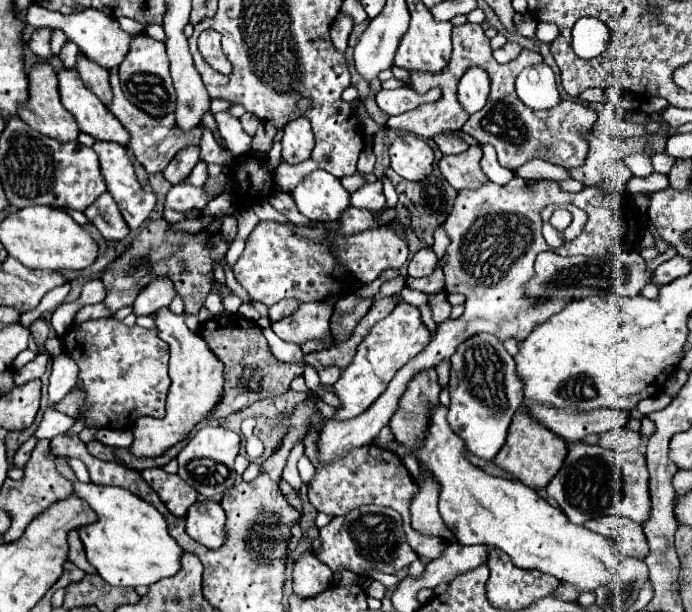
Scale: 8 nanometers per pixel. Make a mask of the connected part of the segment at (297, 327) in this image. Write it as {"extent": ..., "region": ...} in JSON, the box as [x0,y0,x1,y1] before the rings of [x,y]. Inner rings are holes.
{"extent":[271,302,331,348],"region":[[[309,302],[309,304],[299,304],[297,310],[271,324],[271,330],[285,342],[293,342],[303,346],[309,340],[319,340],[327,348],[331,346],[331,306],[325,302]]]}

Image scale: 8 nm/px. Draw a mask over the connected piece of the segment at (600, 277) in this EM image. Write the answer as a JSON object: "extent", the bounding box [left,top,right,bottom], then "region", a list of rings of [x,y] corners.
{"extent":[527,250,653,298],"region":[[[545,250],[537,256],[535,262],[535,276],[527,284],[527,294],[535,294],[535,298],[587,298],[587,296],[607,296],[607,294],[617,294],[617,296],[637,296],[643,286],[651,284],[653,272],[647,268],[647,262],[641,258],[639,252],[619,252],[607,258],[583,258],[583,256],[571,256],[563,258],[555,250]]]}

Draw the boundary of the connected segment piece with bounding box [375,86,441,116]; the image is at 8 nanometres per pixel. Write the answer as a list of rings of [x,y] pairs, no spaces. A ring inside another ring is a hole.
[[[403,86],[403,88],[397,88],[397,90],[385,90],[381,88],[375,96],[377,100],[377,106],[389,114],[389,116],[395,116],[395,114],[403,114],[411,108],[417,108],[419,104],[434,102],[441,97],[440,88],[433,88],[424,95],[417,94],[415,90]]]

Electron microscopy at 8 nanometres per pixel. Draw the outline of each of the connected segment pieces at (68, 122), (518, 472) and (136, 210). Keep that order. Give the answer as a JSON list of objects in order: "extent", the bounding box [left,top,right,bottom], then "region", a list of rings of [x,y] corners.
[{"extent":[19,62,79,142],"region":[[[35,62],[29,70],[29,98],[25,102],[19,104],[19,118],[23,122],[27,122],[33,130],[51,136],[55,140],[67,142],[67,140],[75,140],[79,134],[77,122],[73,118],[71,112],[67,112],[59,100],[59,92],[57,92],[57,72],[51,64],[47,62]]]},{"extent":[493,408,567,488],"region":[[[521,408],[509,426],[507,440],[505,440],[503,448],[493,458],[493,466],[515,476],[517,480],[527,484],[529,488],[545,488],[551,482],[551,478],[559,472],[559,468],[565,460],[565,454],[567,454],[567,442],[559,440],[559,436],[555,436],[547,428],[533,422],[525,414],[525,408]]]},{"extent":[93,140,157,230],"region":[[[97,140],[97,142],[93,144],[93,150],[95,150],[97,156],[99,156],[99,166],[101,166],[101,174],[103,174],[105,182],[107,182],[107,192],[115,198],[115,202],[117,202],[121,214],[123,214],[123,220],[127,222],[127,226],[129,226],[131,230],[139,228],[139,226],[147,220],[147,216],[151,214],[151,210],[155,208],[155,202],[157,202],[155,194],[143,192],[143,188],[141,188],[139,182],[137,182],[133,164],[131,164],[129,158],[127,158],[127,150],[125,150],[123,146],[111,144],[111,142],[99,142],[99,140]]]}]

